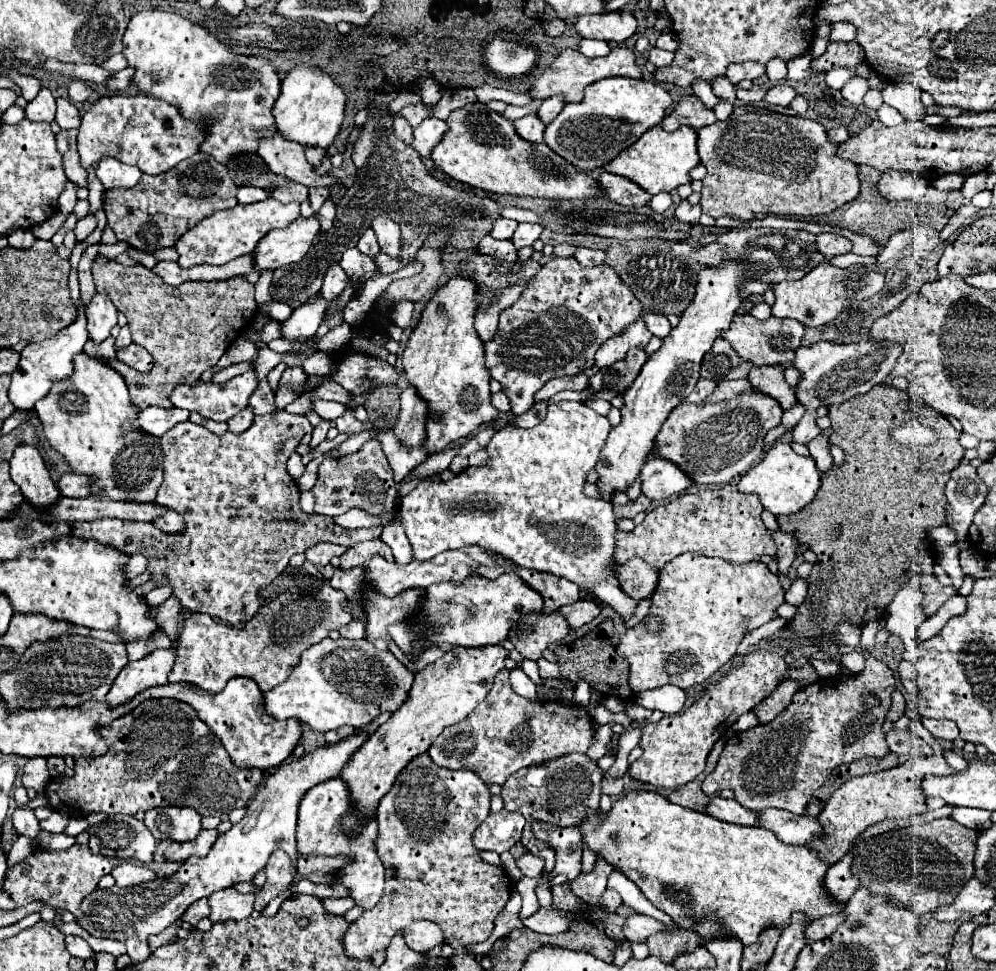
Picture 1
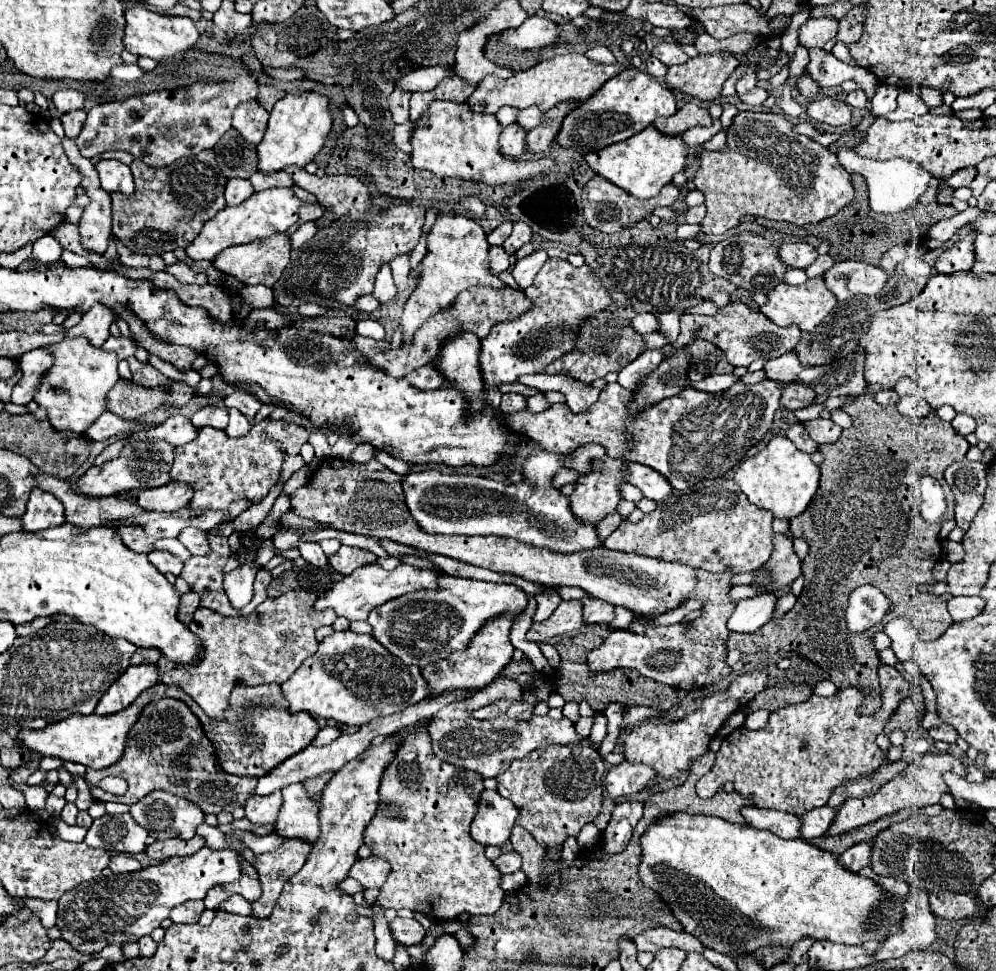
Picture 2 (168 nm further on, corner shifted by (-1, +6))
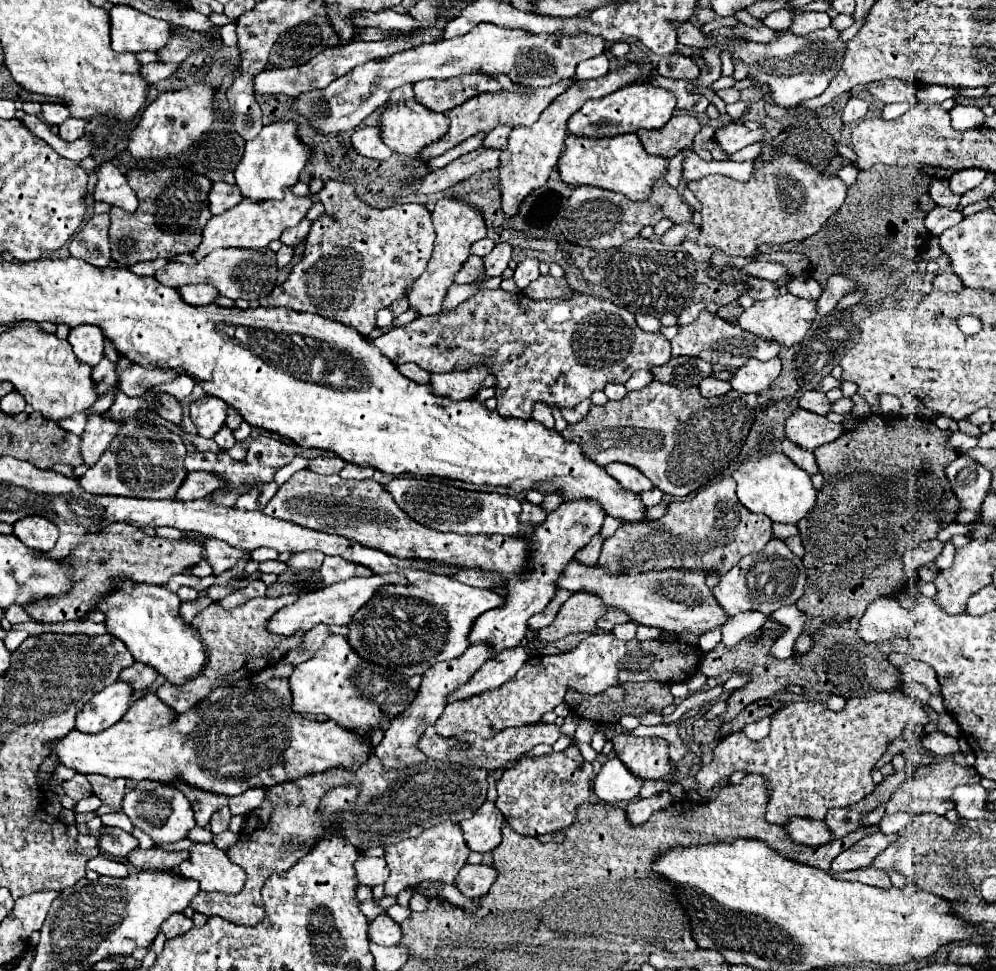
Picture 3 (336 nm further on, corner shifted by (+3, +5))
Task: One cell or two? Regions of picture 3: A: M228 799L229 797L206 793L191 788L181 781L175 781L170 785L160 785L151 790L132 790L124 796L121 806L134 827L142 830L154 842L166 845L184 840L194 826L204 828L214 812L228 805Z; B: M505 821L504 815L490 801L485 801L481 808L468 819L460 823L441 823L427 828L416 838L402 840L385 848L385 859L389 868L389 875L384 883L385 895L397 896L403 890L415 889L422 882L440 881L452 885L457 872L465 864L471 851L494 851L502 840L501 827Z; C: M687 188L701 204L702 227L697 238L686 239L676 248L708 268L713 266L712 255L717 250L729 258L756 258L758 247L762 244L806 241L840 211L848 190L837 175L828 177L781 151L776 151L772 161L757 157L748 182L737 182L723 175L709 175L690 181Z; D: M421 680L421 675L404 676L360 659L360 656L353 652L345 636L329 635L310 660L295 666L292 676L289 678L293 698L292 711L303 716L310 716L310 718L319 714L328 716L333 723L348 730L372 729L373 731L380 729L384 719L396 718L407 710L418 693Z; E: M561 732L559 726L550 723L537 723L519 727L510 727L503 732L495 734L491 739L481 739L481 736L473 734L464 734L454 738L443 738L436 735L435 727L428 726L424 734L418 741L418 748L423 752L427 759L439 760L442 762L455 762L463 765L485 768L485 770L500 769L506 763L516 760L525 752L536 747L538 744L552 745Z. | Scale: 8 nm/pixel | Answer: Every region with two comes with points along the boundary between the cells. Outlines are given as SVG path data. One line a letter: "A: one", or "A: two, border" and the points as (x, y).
A: two, border (169, 785), (179, 788), (187, 797), (196, 825)
B: two, border (459, 823), (463, 840), (470, 851)
C: one
D: one
E: one

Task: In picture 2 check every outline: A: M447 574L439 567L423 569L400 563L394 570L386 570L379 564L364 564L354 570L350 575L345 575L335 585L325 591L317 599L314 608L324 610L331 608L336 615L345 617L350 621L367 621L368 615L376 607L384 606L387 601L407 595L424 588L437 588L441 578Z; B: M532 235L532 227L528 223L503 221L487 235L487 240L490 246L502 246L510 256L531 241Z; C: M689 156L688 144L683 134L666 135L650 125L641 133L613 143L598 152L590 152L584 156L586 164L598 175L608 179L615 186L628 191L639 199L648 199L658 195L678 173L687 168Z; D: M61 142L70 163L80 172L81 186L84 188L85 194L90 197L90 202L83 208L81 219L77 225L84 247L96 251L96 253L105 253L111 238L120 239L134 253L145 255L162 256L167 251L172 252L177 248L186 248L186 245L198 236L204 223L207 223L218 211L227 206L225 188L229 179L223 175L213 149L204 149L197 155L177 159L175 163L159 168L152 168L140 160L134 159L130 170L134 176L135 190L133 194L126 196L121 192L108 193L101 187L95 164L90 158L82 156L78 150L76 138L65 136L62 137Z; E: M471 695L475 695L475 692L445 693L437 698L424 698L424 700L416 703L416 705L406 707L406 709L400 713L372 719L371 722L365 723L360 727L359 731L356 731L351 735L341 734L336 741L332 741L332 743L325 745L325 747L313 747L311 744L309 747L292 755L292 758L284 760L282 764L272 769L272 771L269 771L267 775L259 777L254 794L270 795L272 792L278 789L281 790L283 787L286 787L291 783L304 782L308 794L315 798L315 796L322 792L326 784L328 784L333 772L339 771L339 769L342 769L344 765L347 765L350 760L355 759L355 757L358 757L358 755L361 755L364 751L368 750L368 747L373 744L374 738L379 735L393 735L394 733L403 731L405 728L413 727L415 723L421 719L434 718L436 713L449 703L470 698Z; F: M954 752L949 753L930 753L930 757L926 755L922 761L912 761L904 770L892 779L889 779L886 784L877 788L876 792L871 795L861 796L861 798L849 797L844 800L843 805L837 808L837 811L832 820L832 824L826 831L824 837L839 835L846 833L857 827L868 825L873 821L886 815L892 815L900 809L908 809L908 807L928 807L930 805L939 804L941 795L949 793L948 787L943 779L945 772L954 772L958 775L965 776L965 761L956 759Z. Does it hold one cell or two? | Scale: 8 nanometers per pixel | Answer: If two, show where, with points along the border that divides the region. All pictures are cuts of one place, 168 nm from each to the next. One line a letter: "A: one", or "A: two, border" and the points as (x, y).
A: one
B: two, border (513, 222), (511, 232), (502, 245)
C: one
D: two, border (111, 194), (110, 232), (113, 237)
E: two, border (332, 772), (308, 777), (303, 781)
F: one

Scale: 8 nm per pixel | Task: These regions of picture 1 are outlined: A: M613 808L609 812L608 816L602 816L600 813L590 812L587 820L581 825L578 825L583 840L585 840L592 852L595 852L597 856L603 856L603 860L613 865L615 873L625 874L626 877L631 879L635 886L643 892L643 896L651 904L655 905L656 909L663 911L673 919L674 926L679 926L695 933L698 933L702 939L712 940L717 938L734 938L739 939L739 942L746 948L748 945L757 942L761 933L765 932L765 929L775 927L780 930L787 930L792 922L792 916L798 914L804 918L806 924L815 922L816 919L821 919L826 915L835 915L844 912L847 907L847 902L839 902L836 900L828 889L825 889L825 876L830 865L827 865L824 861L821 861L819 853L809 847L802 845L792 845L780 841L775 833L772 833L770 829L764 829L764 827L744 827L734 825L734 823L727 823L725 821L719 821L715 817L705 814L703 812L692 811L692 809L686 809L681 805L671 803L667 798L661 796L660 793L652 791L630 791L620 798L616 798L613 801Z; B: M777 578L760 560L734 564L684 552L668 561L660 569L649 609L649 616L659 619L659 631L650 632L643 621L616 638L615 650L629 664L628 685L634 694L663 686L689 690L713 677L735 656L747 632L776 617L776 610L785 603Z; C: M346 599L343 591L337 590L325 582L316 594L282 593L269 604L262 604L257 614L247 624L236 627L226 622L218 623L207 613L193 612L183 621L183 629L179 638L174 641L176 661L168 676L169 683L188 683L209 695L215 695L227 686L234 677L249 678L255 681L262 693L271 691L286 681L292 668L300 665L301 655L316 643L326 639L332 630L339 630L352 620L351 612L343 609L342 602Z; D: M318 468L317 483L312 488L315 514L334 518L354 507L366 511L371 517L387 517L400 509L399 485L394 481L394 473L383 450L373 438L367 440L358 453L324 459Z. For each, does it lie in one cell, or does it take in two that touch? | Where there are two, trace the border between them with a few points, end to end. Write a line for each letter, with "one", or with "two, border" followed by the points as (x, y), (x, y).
A: one
B: one
C: one
D: one

